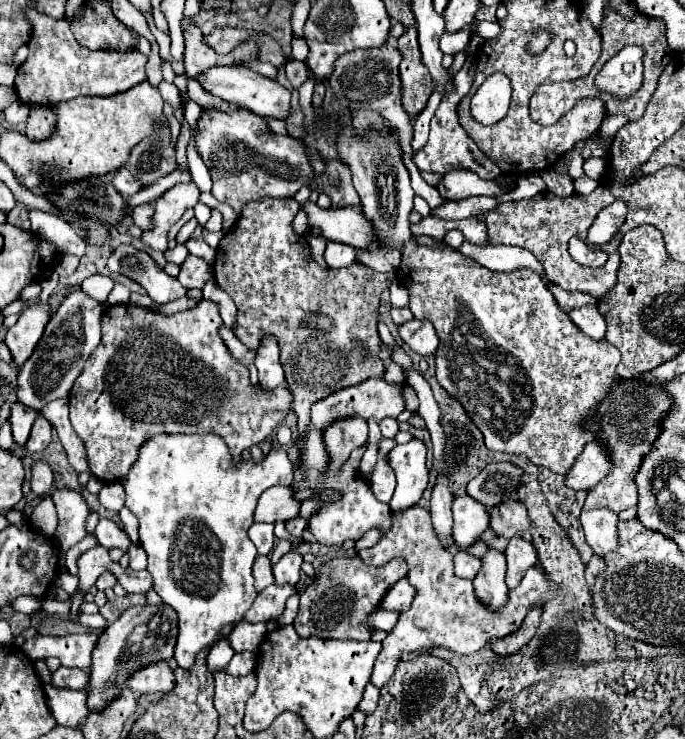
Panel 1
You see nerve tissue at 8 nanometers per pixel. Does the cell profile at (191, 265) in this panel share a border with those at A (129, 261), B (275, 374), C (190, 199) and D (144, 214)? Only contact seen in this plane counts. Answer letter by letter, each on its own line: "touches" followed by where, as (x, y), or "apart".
A: touches (182, 284)
B: apart
C: apart
D: apart

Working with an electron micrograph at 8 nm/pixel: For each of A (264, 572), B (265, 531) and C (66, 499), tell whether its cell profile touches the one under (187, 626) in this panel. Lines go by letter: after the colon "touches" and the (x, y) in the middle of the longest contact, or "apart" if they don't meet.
A: touches (252, 574)
B: touches (250, 538)
C: apart

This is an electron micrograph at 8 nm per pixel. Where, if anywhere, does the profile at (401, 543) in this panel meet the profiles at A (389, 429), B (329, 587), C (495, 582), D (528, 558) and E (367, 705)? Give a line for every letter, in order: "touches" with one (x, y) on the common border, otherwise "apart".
A: apart
B: touches (385, 562)
C: touches (487, 605)
D: touches (521, 578)
E: touches (374, 685)

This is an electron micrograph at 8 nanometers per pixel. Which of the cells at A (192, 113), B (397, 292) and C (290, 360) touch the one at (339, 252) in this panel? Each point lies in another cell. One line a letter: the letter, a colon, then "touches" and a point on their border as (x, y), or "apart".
A: apart
B: apart
C: touches (342, 267)

